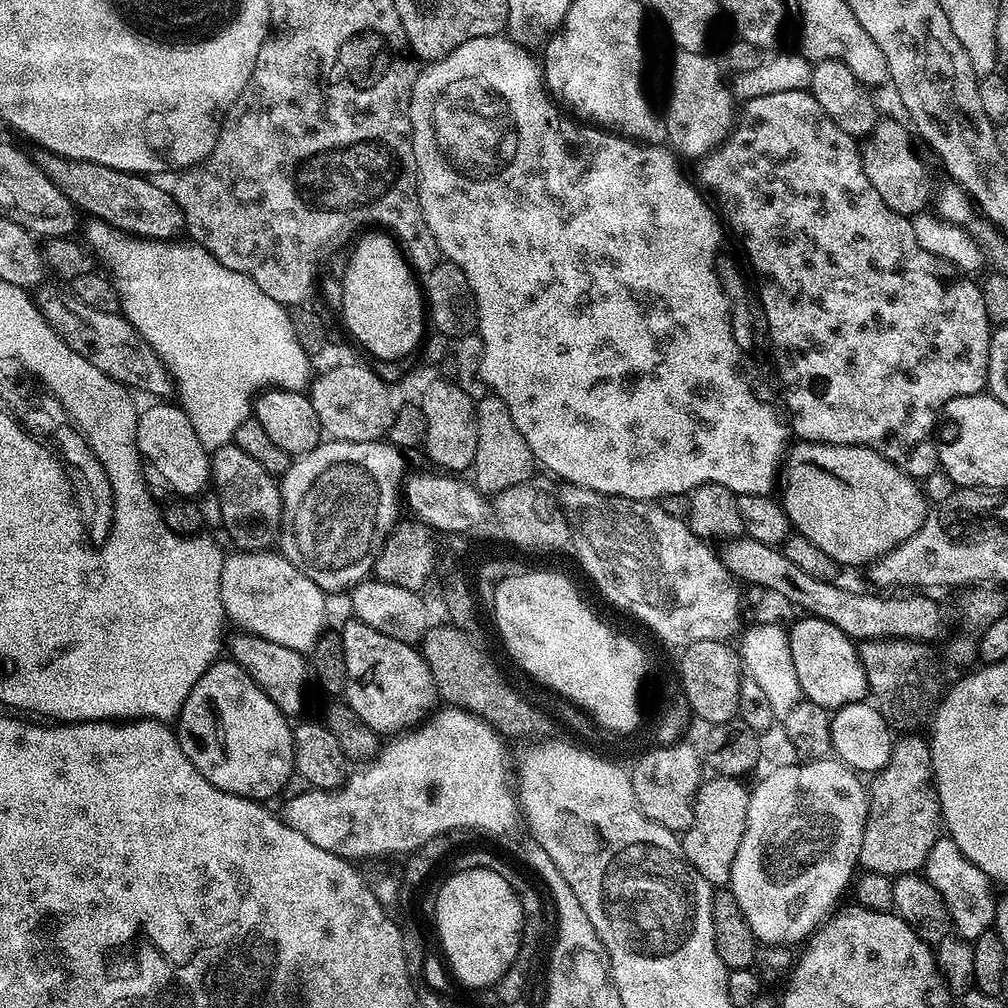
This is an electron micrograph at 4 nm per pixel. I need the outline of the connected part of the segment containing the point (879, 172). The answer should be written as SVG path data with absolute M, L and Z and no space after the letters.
M881 119L863 141L862 155L866 178L870 178L870 186L878 190L882 202L886 202L890 210L911 218L933 203L934 190L932 194L932 172L924 165L923 158L912 145L913 133L905 128L896 120Z

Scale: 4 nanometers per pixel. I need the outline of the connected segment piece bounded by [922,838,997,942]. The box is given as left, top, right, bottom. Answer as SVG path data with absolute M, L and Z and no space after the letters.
M941 838L934 842L928 855L928 861L923 866L923 875L942 894L942 902L946 902L946 910L952 919L955 935L966 941L977 940L984 932L989 931L996 923L997 897L992 896L993 881L988 879L974 862L970 862L958 850L951 838Z

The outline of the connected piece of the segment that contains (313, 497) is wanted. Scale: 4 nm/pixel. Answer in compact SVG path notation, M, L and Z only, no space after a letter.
M325 439L314 450L310 450L305 456L298 456L293 459L292 464L286 470L284 476L279 477L279 488L281 494L281 524L280 535L278 541L279 551L294 566L298 566L298 570L302 570L302 574L306 574L306 578L310 578L310 582L314 582L325 594L332 592L340 592L351 589L360 583L373 571L376 565L376 555L380 553L380 547L384 544L384 539L388 537L392 527L398 522L396 516L396 500L398 504L398 491L402 484L402 475L404 470L405 453L394 445L385 442L383 439L371 440L370 442L346 442L345 440Z

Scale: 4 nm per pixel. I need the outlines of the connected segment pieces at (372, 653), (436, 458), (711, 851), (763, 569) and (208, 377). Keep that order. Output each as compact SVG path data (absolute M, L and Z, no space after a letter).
M348 618L344 628L339 629L342 638L342 650L346 650L346 674L348 685L343 694L343 699L366 722L366 726L373 728L377 734L399 734L411 730L421 723L437 707L438 691L431 666L421 655L419 647L398 642L398 638L390 638L374 626L366 626L361 620Z
M436 378L433 384L424 388L418 399L422 414L426 414L426 438L422 445L437 469L448 474L464 474L471 469L474 454L478 450L478 426L476 425L476 405L460 389L460 385L443 378Z
M713 775L705 779L696 795L694 822L682 833L684 853L688 862L713 886L728 884L734 857L738 855L738 846L742 846L742 834L746 834L746 810L750 788L744 783L743 779L735 776Z
M741 538L733 540L722 552L724 565L737 581L745 585L757 584L767 589L774 597L781 596L792 604L797 604L801 613L817 616L842 630L854 642L865 640L918 640L936 642L944 628L944 612L931 600L928 594L876 594L851 592L839 588L839 583L820 581L812 578L794 565L779 547L763 544L757 540Z
M92 222L88 240L99 259L112 266L117 276L114 285L120 295L122 315L168 368L178 394L180 390L178 404L189 416L198 441L207 450L235 441L238 426L253 415L254 395L259 390L275 386L299 392L309 387L314 376L308 361L311 359L294 338L289 309L274 302L246 274L222 266L218 258L195 242L176 244L141 239L103 222Z

